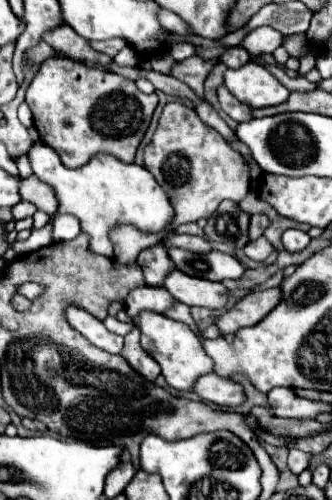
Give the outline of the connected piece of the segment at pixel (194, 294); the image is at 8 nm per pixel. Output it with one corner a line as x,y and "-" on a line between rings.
177,268
167,274
163,286
175,300
187,306
203,306
215,310
227,304
227,288
221,282
195,278

